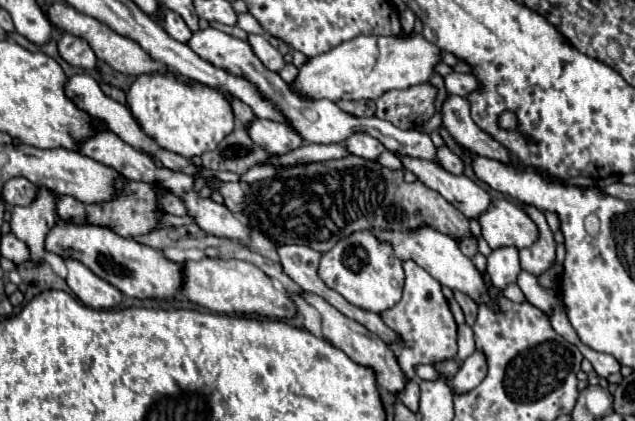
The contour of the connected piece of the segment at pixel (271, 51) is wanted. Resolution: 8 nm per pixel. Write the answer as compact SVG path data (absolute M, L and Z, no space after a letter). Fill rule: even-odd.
M249 35L247 37L247 43L251 45L253 53L261 59L261 63L271 69L271 71L279 71L285 67L285 61L283 61L283 55L267 41L267 37L263 35Z

